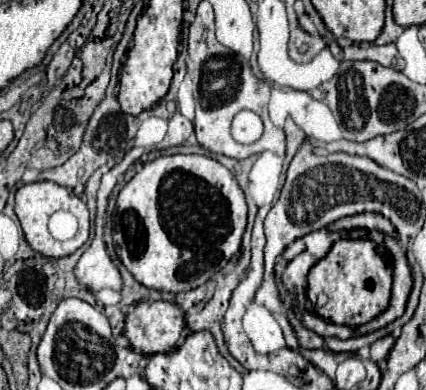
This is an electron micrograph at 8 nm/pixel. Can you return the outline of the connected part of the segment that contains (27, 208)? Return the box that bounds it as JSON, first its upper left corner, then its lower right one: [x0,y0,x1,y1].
[16,181,90,257]

